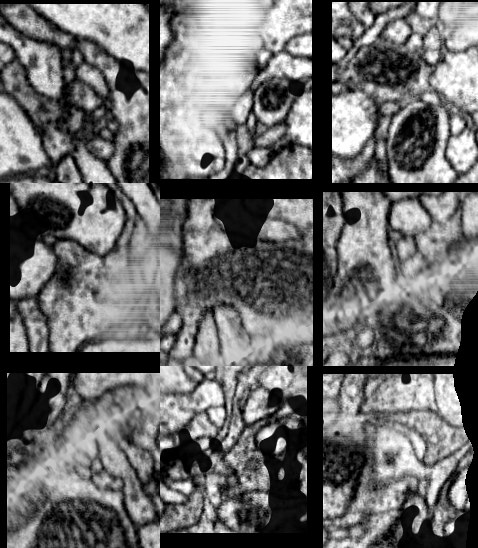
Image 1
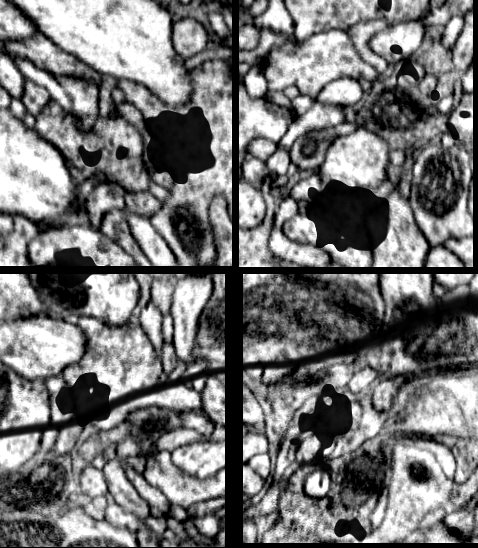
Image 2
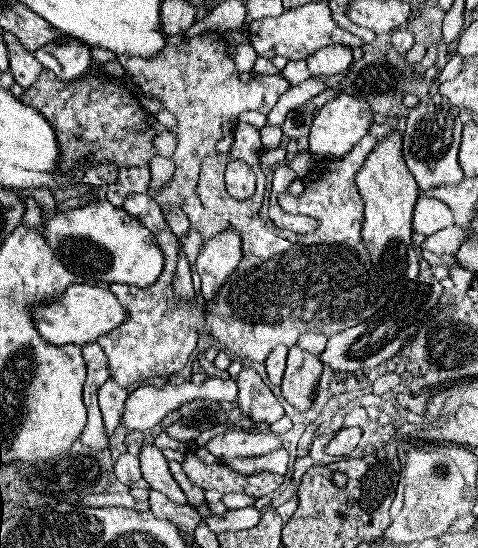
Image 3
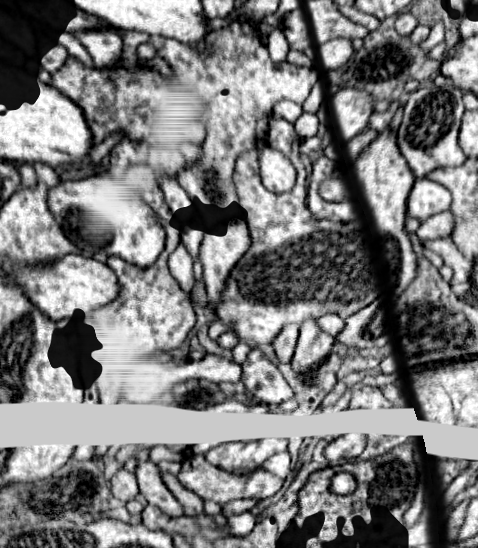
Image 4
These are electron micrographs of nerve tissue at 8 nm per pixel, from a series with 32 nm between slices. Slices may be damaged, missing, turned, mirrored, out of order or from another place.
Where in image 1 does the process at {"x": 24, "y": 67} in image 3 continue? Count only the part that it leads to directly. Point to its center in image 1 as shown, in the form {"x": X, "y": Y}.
{"x": 2, "y": 54}

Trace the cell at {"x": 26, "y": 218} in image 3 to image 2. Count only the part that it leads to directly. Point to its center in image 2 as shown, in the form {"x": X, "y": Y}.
{"x": 5, "y": 224}

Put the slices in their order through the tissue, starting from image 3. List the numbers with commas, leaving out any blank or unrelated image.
3, 4, 2, 1

